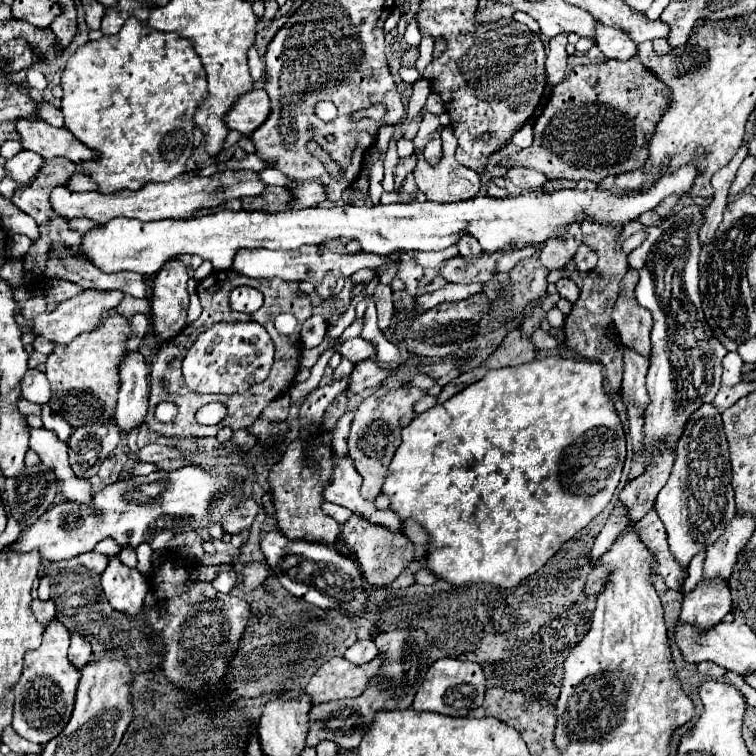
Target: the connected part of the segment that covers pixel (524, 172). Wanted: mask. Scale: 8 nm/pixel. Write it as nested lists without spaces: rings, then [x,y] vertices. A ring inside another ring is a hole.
[[[511,167],[507,177],[513,181],[513,185],[521,187],[521,189],[529,189],[529,191],[541,191],[543,185],[547,183],[547,177],[535,169],[527,169],[527,167]]]

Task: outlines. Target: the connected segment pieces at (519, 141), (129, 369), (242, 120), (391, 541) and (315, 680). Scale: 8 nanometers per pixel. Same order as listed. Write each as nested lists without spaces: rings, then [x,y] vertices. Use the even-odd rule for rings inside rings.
[[[529,123],[513,135],[513,143],[515,143],[519,149],[529,147],[529,145],[533,143],[533,131],[531,131],[531,125],[529,125]]]
[[[129,353],[119,367],[121,389],[117,401],[115,423],[123,433],[131,433],[145,423],[149,395],[147,395],[147,369],[141,353]]]
[[[253,89],[251,93],[245,93],[239,97],[239,101],[233,105],[231,113],[227,115],[229,129],[241,131],[243,135],[251,135],[257,127],[261,127],[271,113],[269,95],[263,89]]]
[[[353,515],[351,521],[347,521],[347,525],[341,527],[341,537],[353,549],[355,559],[359,561],[359,565],[363,569],[363,577],[367,579],[369,585],[375,585],[375,587],[389,585],[413,561],[415,547],[413,547],[413,543],[405,535],[389,533],[389,529],[383,529],[379,525],[371,525],[363,517]]]
[[[385,655],[375,657],[371,663],[353,665],[343,657],[329,659],[309,681],[305,693],[311,697],[311,703],[319,705],[325,701],[353,699],[365,691],[369,681],[379,673]]]

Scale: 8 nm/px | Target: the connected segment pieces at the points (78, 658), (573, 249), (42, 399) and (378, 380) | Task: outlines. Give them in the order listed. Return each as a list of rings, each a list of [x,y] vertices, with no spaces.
[[[71,633],[71,647],[69,647],[69,659],[71,663],[81,669],[89,659],[91,659],[91,645],[87,639],[83,639],[83,635],[79,633]]]
[[[571,225],[571,229],[567,229],[567,233],[563,233],[563,237],[551,239],[543,247],[543,251],[539,255],[543,267],[547,271],[555,271],[555,269],[567,267],[573,261],[579,245],[581,245],[581,227],[579,225]]]
[[[27,369],[25,377],[21,379],[21,389],[23,389],[23,399],[27,399],[31,403],[43,405],[51,397],[49,381],[47,381],[45,373],[41,373],[39,369]]]
[[[361,361],[355,365],[353,373],[351,373],[351,381],[349,381],[349,391],[353,393],[361,393],[369,387],[381,387],[381,383],[391,377],[391,369],[383,369],[381,365],[373,363],[373,361]]]

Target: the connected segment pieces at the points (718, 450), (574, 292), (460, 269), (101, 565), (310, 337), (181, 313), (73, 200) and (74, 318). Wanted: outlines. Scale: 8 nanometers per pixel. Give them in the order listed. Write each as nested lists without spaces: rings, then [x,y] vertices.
[[[703,405],[691,415],[675,455],[671,477],[657,495],[655,511],[665,523],[671,553],[683,567],[687,567],[691,557],[707,549],[707,543],[713,543],[735,517],[729,449],[721,415],[713,405]]]
[[[563,277],[561,281],[557,281],[557,291],[559,291],[561,297],[569,299],[571,303],[575,303],[577,297],[579,297],[579,287],[577,287],[575,281],[569,279],[569,277]]]
[[[498,251],[493,255],[483,253],[479,257],[479,261],[465,261],[461,255],[449,259],[443,267],[439,267],[439,275],[447,281],[447,283],[485,283],[489,279],[493,279],[493,267],[497,263],[497,259],[501,258],[506,252]]]
[[[91,551],[91,553],[85,553],[83,557],[79,557],[79,561],[81,561],[81,565],[85,565],[87,569],[91,569],[93,573],[99,573],[99,575],[101,575],[101,573],[105,571],[105,567],[107,567],[109,557]]]
[[[319,314],[313,315],[301,329],[301,343],[303,343],[303,347],[307,347],[307,349],[317,347],[324,340],[327,329],[326,319]]]
[[[179,259],[167,261],[153,279],[151,317],[157,343],[171,341],[187,327],[187,279],[187,267]]]
[[[225,169],[225,171],[217,171],[211,177],[191,177],[191,179],[175,177],[173,181],[167,181],[167,183],[147,183],[147,185],[143,185],[143,189],[137,189],[135,193],[131,193],[131,191],[119,191],[119,193],[111,193],[111,195],[105,195],[105,193],[75,193],[75,191],[69,191],[67,187],[57,187],[51,193],[51,205],[53,205],[55,211],[59,211],[59,215],[63,215],[67,219],[87,217],[87,219],[97,221],[97,223],[107,223],[115,217],[131,217],[131,219],[139,219],[139,221],[161,221],[161,219],[183,219],[185,221],[185,219],[195,217],[195,213],[201,211],[201,209],[219,207],[229,199],[257,197],[263,191],[265,191],[265,183],[259,179],[259,175],[255,171]]]
[[[83,291],[83,293],[75,295],[73,299],[63,301],[57,307],[57,311],[41,313],[41,315],[33,317],[31,323],[33,323],[33,329],[39,337],[45,337],[45,339],[49,339],[51,343],[57,343],[57,345],[69,345],[77,335],[99,329],[103,325],[103,317],[109,315],[111,311],[115,311],[117,305],[121,303],[121,299],[123,299],[123,293],[119,293],[119,291],[111,291],[111,293]]]

